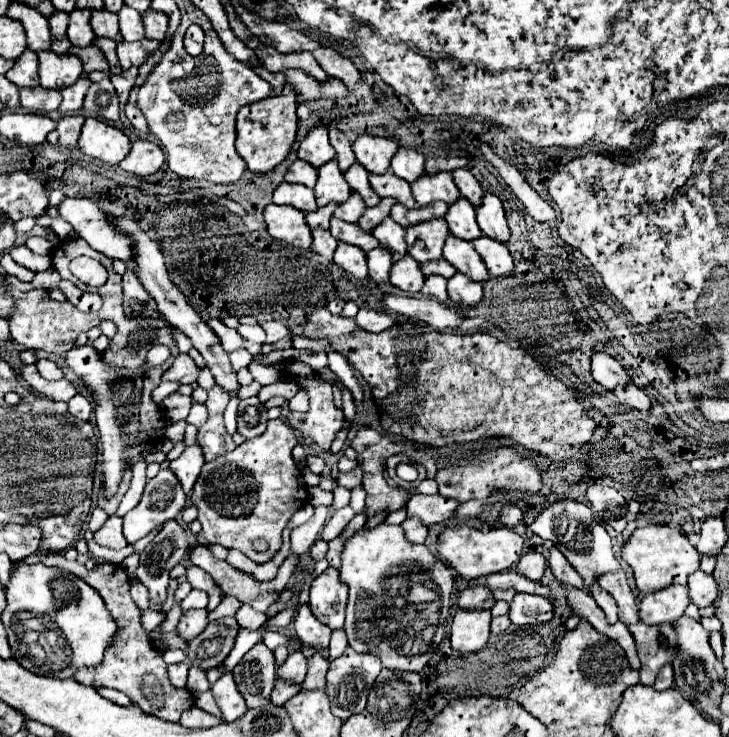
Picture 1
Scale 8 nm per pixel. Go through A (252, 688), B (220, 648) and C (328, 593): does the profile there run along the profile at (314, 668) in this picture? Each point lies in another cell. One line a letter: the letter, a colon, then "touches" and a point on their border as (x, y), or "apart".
A: apart
B: apart
C: apart

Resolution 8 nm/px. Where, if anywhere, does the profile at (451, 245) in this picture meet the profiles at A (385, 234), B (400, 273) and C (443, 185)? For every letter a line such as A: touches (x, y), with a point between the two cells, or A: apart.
A: apart
B: apart
C: apart

